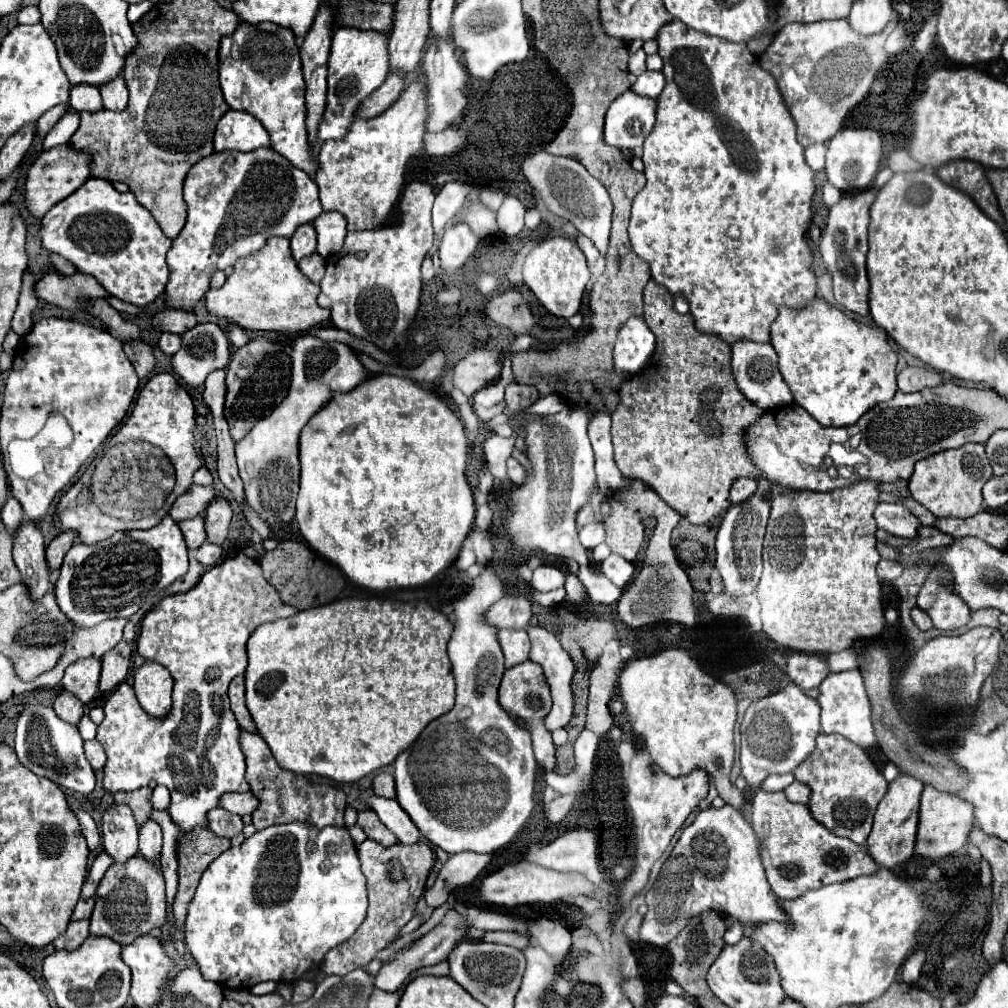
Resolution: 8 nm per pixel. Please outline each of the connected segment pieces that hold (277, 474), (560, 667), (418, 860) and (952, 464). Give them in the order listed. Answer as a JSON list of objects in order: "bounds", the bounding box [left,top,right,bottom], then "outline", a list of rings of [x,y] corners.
[{"bounds":[235,335,365,525],"outline":[[[305,335],[305,337],[297,337],[287,347],[287,355],[291,357],[291,387],[289,387],[285,399],[271,411],[271,415],[257,421],[255,427],[235,445],[239,475],[245,483],[247,503],[259,513],[261,519],[267,521],[267,525],[289,523],[295,515],[295,499],[297,499],[297,491],[299,491],[299,433],[305,427],[305,423],[325,403],[329,403],[335,393],[351,391],[365,379],[363,365],[351,353],[351,349],[343,343],[329,343],[329,341],[321,341],[317,337]]]},{"bounds":[527,625,575,731],"outline":[[[541,625],[537,627],[527,627],[529,639],[531,639],[531,655],[529,659],[539,663],[545,671],[545,677],[549,681],[551,687],[551,697],[553,697],[553,709],[549,711],[549,715],[543,719],[547,731],[555,731],[561,729],[569,723],[569,719],[573,717],[573,695],[571,695],[571,677],[575,673],[575,667],[571,663],[571,657],[567,655],[567,651],[561,647],[561,643],[557,641],[557,637],[553,633],[549,633],[547,629],[543,629]]]},{"bounds":[319,839,435,975],"outline":[[[365,839],[359,847],[359,859],[363,875],[367,877],[367,891],[369,891],[369,911],[361,927],[353,933],[353,937],[337,947],[333,947],[319,969],[325,975],[347,975],[357,967],[365,967],[371,959],[377,957],[389,943],[393,943],[401,929],[411,921],[415,915],[417,899],[423,895],[423,887],[431,867],[435,865],[435,853],[427,843],[415,845],[401,845],[395,843],[391,847],[377,845],[373,839]]]},{"bounds":[909,443,993,517],"outline":[[[969,443],[959,449],[947,449],[927,457],[915,465],[915,473],[909,479],[909,491],[915,501],[925,505],[935,517],[973,517],[983,509],[981,487],[993,477],[991,463],[985,457],[981,443]]]}]

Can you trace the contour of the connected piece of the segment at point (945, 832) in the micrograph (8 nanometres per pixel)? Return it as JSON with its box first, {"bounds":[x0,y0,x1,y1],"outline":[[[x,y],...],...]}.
{"bounds":[915,785,975,859],"outline":[[[925,785],[923,793],[921,793],[919,831],[917,831],[915,853],[919,857],[929,857],[929,859],[941,859],[941,857],[953,855],[967,845],[973,825],[975,825],[973,803],[959,799],[953,793],[943,793],[943,791],[935,789],[933,785]]]}

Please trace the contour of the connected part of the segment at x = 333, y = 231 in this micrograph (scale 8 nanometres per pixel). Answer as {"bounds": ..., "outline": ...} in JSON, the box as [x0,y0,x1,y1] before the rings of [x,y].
{"bounds":[313,211,347,257],"outline":[[[335,211],[323,213],[313,221],[313,225],[317,231],[317,241],[319,241],[317,253],[321,253],[323,257],[329,257],[329,255],[341,251],[343,239],[347,235],[345,219],[341,219],[341,215],[337,215]]]}

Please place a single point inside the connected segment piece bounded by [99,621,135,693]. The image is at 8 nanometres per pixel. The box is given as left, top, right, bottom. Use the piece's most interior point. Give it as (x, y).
(116, 663)

